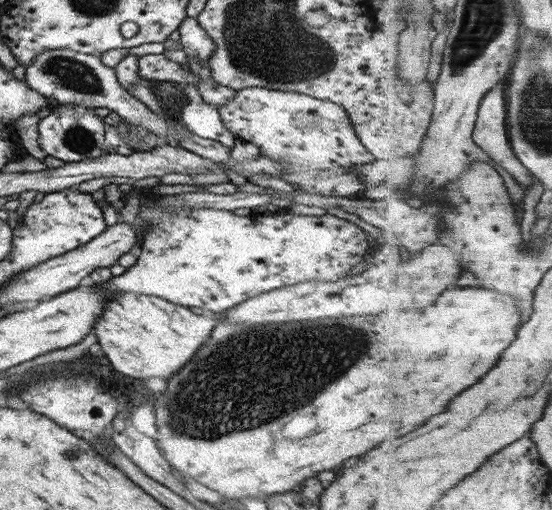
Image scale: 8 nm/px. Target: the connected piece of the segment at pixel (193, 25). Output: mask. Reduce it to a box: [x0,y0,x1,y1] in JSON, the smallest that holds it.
[176,17,213,60]

